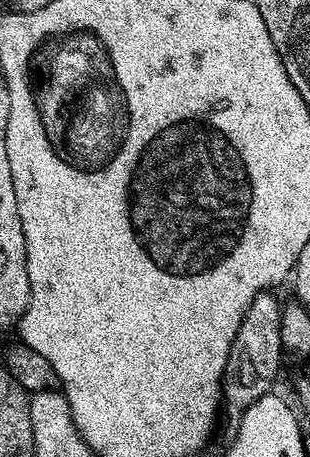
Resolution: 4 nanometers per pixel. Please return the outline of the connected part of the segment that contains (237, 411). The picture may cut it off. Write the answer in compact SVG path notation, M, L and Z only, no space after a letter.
M265 292L254 296L242 324L230 344L230 356L226 360L222 383L222 406L232 420L239 419L259 398L269 397L272 385L280 374L280 358L284 354L282 344L282 302Z

